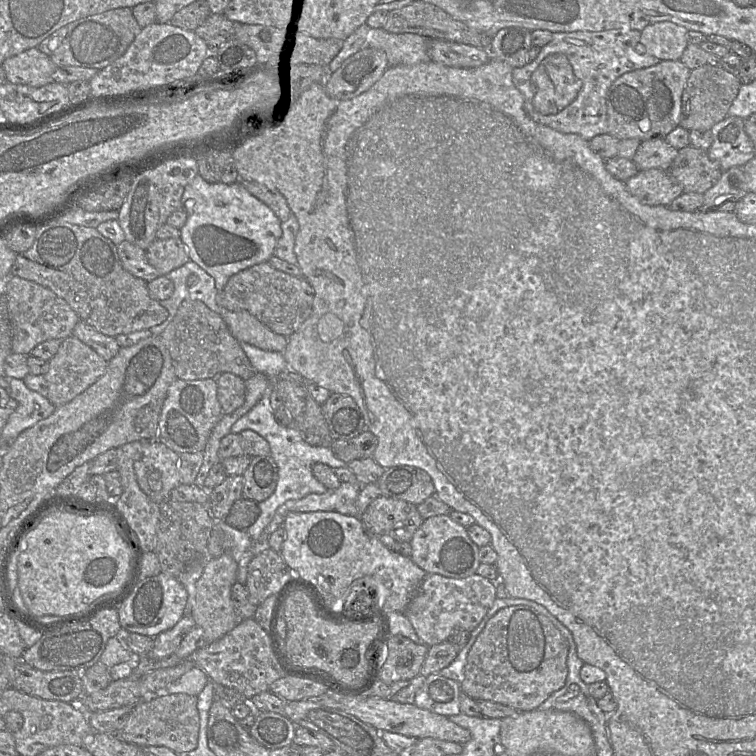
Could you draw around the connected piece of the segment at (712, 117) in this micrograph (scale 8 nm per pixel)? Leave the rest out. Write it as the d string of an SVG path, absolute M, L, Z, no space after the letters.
M705 64L691 70L682 95L679 125L688 131L711 130L715 124L728 116L728 111L737 97L741 85L738 76L721 67Z

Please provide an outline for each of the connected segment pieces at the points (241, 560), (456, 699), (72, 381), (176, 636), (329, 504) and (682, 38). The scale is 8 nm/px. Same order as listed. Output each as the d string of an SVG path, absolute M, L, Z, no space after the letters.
M214 520L214 529L219 529L230 539L230 551L237 563L237 581L246 584L247 569L250 561L256 555L255 542L245 530L229 525L225 520Z
M440 674L426 677L422 688L417 692L414 705L436 714L451 717L461 713L461 686L452 679Z
M71 335L64 339L57 353L49 360L49 369L44 375L49 386L47 398L55 406L61 406L73 400L102 377L108 362L94 349Z
M185 614L171 629L168 629L155 637L154 647L146 656L140 657L148 657L151 659L162 659L166 658L170 655L175 654L176 650L180 646L183 638L188 634L192 628L196 626L196 622L192 615Z
M342 482L336 489L328 489L323 494L308 494L298 500L288 500L275 512L271 522L264 529L267 539L283 522L290 512L337 512L356 516L356 500L362 486Z
M670 21L655 22L641 30L645 52L661 61L680 60L688 43L688 30Z

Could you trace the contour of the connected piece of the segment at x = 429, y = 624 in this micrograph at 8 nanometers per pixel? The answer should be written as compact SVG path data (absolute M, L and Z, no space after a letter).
M427 574L404 610L416 634L430 647L447 641L453 629L472 632L485 617L496 599L496 582L478 574L466 578L448 578Z

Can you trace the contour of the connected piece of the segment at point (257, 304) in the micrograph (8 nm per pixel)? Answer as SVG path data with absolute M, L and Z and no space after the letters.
M263 262L254 266L251 266L247 269L244 269L237 274L232 275L229 280L227 281L224 289L219 293L217 291L217 304L221 306L223 309L226 309L228 311L241 311L246 310L253 316L255 316L259 321L261 321L263 324L268 326L272 331L274 331L277 334L289 337L292 335L298 328L303 324L303 322L310 316L313 308L313 302L314 302L314 290L311 287L311 285L301 276L301 277L295 277L290 274L287 274L285 272L276 270L271 265L269 265L268 262Z

